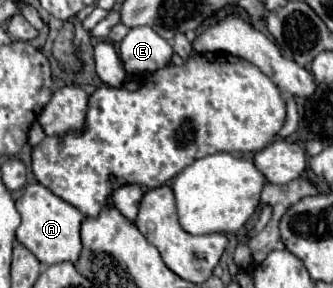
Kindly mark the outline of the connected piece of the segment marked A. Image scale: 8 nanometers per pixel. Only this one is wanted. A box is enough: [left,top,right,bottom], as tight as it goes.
[16,183,82,265]

